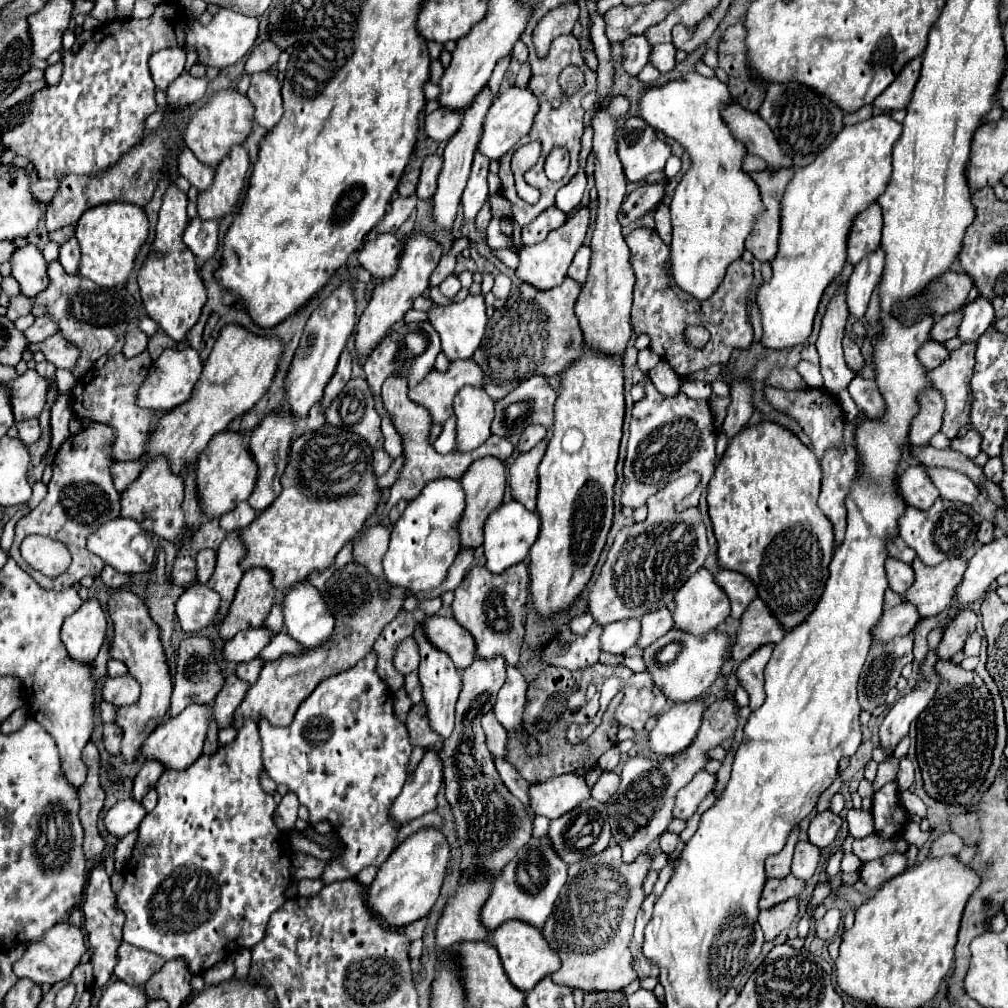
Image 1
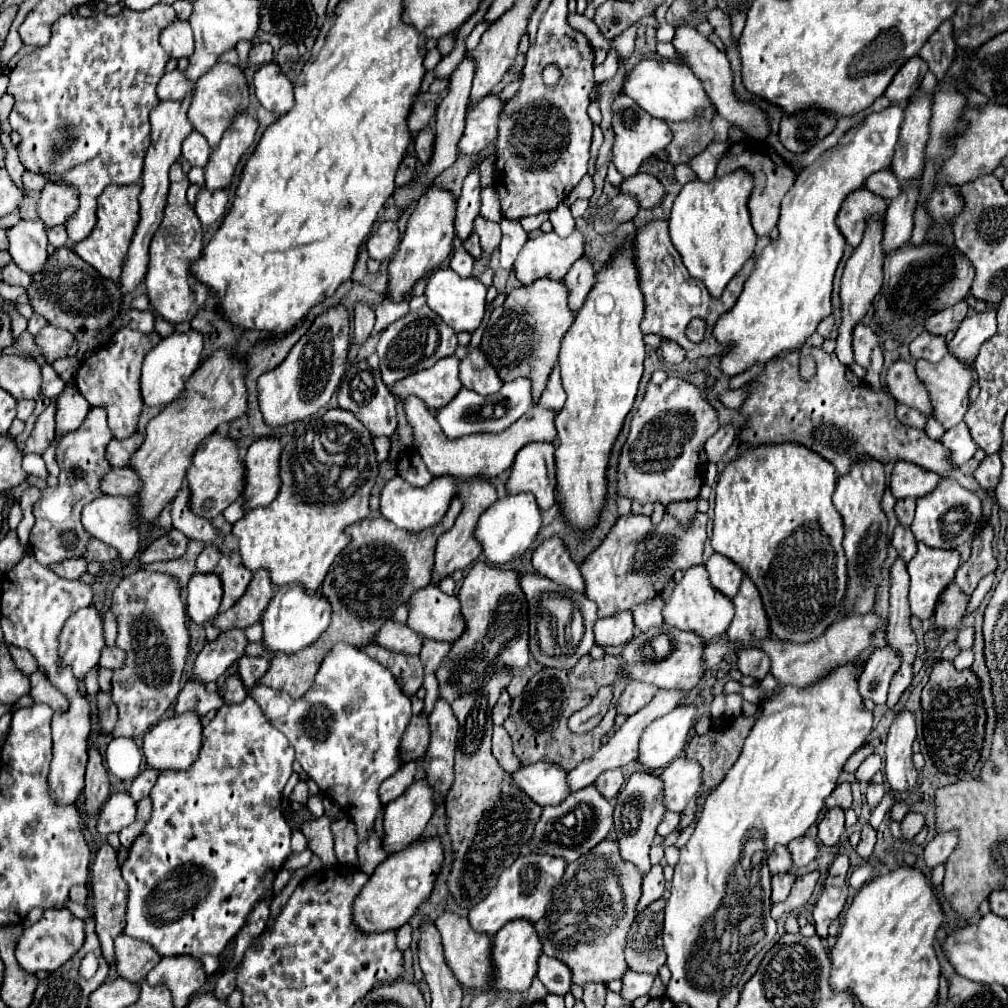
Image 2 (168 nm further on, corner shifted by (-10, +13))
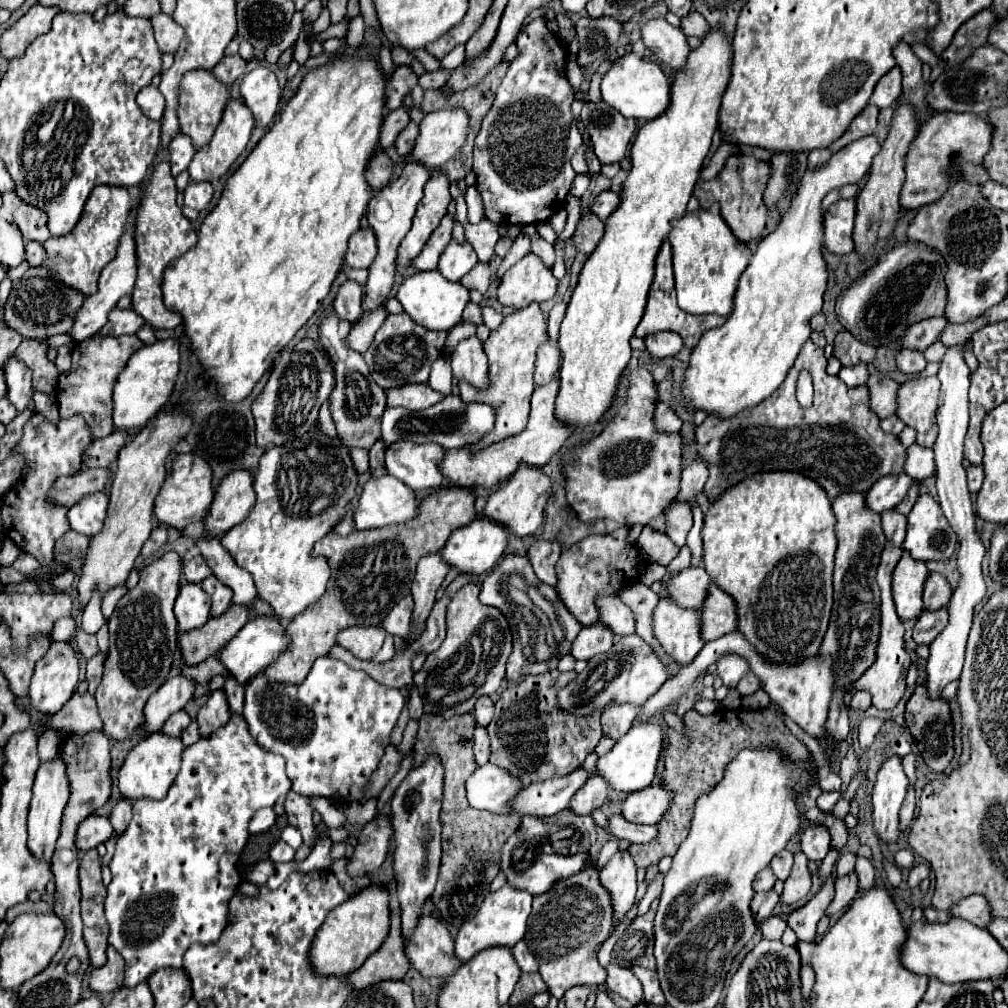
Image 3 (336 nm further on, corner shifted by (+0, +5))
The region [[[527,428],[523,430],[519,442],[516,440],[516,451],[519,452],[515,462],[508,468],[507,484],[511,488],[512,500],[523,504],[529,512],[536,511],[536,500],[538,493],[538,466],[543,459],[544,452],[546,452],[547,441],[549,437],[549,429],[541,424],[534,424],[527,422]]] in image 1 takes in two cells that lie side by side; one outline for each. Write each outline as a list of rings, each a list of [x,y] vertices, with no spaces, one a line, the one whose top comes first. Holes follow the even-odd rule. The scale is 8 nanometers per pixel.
[[[527,422],[525,425],[527,425],[527,428],[523,430],[519,442],[517,440],[515,442],[516,451],[519,453],[525,453],[528,452],[528,450],[532,450],[535,445],[549,437],[549,429],[547,429],[546,426],[530,422]]]
[[[548,439],[535,445],[532,450],[519,453],[508,468],[507,484],[511,488],[512,500],[523,504],[529,512],[536,511],[538,493],[538,466],[546,452]]]

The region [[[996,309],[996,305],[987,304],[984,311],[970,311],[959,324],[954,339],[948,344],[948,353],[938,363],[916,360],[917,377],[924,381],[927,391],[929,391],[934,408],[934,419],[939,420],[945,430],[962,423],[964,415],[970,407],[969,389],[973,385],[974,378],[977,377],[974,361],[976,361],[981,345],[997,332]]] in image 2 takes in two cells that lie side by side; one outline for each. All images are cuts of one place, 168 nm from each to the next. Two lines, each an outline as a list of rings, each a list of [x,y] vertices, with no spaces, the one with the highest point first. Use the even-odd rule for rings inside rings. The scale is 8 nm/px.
[[[987,304],[984,311],[970,311],[948,344],[948,352],[958,357],[958,360],[966,361],[966,364],[974,364],[981,345],[997,332],[996,309],[996,305]]]
[[[948,352],[938,363],[924,360],[916,360],[917,377],[924,381],[929,391],[932,407],[934,408],[934,419],[942,423],[945,430],[956,427],[963,422],[965,413],[970,407],[969,389],[976,378],[974,364],[966,364],[966,361],[958,360],[958,357]]]

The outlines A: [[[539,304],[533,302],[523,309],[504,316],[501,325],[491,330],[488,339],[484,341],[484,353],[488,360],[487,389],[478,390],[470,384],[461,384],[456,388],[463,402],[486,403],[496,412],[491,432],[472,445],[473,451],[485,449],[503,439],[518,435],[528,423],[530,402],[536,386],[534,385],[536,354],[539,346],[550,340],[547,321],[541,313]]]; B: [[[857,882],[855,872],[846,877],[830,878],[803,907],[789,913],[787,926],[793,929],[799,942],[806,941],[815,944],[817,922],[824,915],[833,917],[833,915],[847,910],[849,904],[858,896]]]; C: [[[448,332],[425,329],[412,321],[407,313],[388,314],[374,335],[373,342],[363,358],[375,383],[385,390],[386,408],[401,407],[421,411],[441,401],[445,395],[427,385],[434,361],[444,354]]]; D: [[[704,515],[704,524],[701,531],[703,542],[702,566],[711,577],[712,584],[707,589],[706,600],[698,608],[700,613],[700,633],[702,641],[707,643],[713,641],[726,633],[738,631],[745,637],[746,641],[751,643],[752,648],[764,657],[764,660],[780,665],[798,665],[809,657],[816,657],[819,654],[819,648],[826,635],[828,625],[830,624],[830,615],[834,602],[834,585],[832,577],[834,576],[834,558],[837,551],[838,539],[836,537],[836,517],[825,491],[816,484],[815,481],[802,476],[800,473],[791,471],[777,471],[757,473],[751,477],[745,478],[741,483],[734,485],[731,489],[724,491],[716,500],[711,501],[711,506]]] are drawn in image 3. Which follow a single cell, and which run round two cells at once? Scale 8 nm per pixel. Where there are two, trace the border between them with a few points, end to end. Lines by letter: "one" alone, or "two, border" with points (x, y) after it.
A: one
B: two, border (834, 879), (833, 896), (825, 910), (826, 914)
C: two, border (426, 383), (403, 384), (385, 390)
D: two, border (712, 584), (723, 590), (734, 602), (737, 630)

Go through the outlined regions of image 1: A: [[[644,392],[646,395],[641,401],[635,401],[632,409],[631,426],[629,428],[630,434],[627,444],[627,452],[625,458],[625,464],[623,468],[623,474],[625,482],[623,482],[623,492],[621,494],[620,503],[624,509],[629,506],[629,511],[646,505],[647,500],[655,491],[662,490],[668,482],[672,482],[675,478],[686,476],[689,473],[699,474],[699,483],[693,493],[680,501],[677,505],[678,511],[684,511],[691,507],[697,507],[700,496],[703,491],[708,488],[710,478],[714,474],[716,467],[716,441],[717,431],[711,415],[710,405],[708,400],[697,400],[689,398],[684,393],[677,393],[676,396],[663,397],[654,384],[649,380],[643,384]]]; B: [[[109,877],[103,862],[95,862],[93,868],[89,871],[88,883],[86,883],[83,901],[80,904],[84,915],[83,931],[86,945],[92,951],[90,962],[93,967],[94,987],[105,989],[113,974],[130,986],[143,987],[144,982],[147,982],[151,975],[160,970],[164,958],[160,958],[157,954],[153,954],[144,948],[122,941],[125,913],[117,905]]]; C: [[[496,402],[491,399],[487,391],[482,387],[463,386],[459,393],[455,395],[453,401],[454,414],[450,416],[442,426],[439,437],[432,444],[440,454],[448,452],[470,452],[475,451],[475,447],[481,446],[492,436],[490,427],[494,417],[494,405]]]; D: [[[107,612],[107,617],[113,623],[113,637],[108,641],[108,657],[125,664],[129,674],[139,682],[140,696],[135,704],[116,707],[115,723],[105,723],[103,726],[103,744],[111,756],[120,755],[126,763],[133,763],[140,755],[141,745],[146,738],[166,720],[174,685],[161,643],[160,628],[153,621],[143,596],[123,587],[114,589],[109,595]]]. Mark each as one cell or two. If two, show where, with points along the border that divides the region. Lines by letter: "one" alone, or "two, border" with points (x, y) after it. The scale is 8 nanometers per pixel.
A: one
B: two, border (122, 941), (116, 947), (116, 962), (112, 970), (113, 973)
C: two, border (454, 412), (457, 427), (456, 450)
D: two, border (116, 722), (121, 731), (120, 754)

